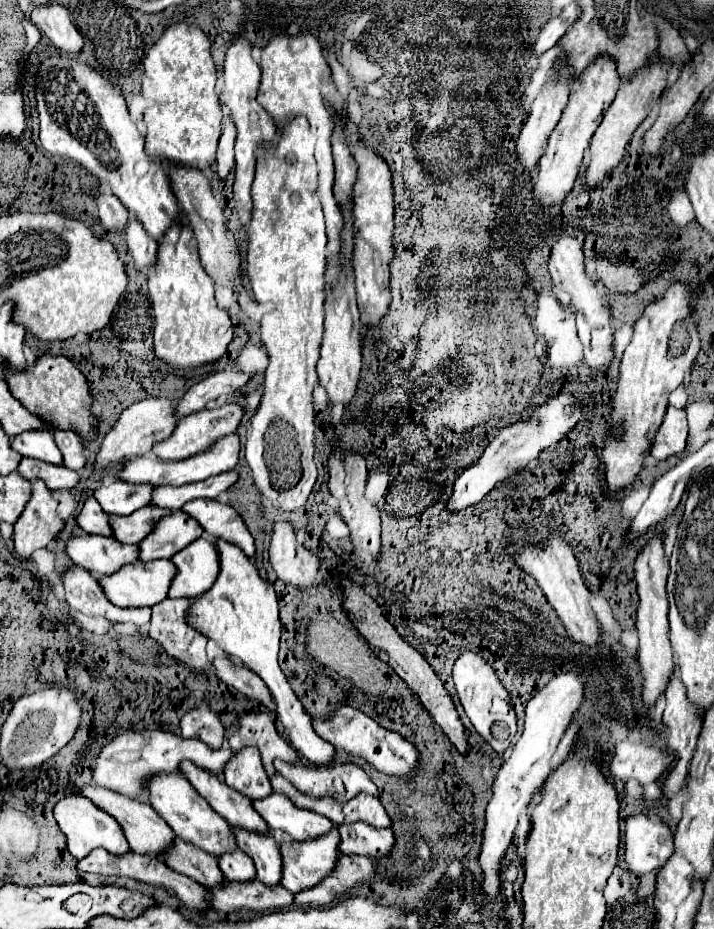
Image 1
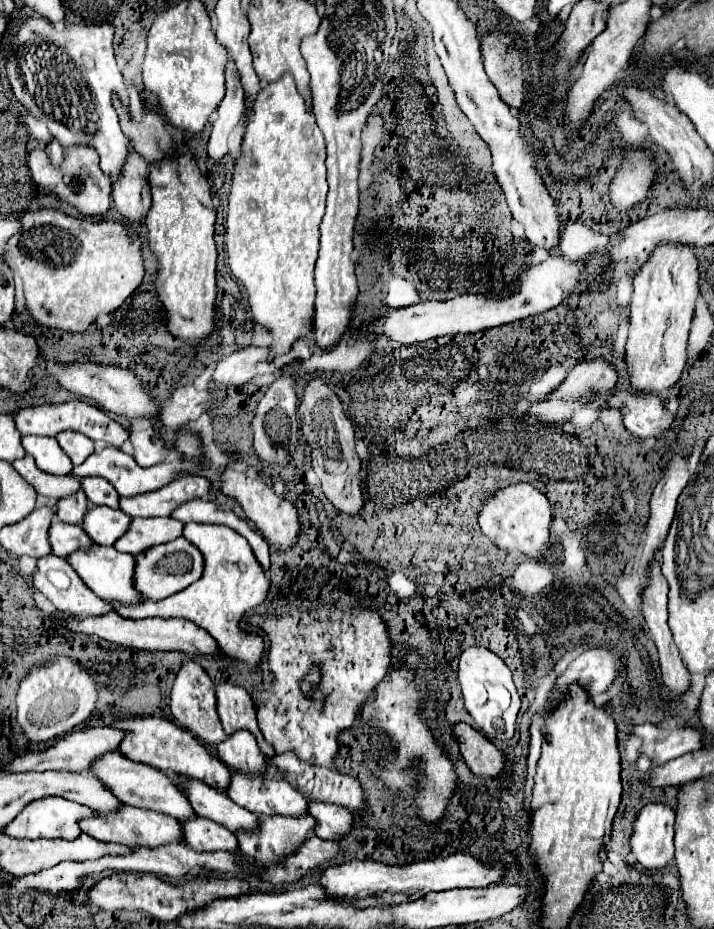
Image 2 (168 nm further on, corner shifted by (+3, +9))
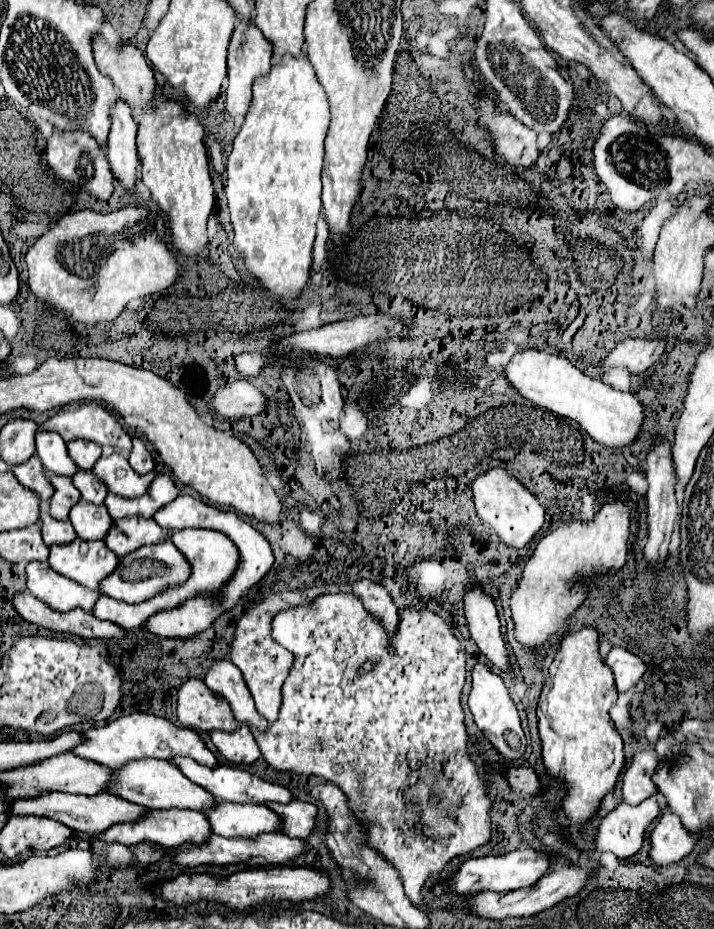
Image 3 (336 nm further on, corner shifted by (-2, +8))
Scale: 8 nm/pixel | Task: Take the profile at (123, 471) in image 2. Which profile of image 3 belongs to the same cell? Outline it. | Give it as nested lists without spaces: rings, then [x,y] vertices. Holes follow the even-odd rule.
[[[116,451],[110,455],[102,455],[96,461],[96,465],[92,467],[92,473],[98,479],[102,479],[114,495],[130,497],[130,499],[146,495],[154,477],[160,475],[156,469],[148,475],[136,475],[136,471],[130,467],[128,459]]]

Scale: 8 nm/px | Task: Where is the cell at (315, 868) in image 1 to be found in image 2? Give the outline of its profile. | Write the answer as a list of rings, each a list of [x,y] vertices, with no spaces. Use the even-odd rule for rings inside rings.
[[[305,814],[301,818],[261,818],[261,830],[257,834],[237,834],[239,848],[259,860],[259,864],[277,864],[281,858],[293,854],[299,844],[313,832],[315,820]]]

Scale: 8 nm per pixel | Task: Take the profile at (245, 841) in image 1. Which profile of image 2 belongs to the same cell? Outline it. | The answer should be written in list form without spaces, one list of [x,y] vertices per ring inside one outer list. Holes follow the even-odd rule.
[[[177,776],[177,786],[185,792],[189,798],[189,804],[193,806],[195,814],[211,818],[231,832],[235,830],[253,830],[257,826],[257,816],[249,810],[237,806],[231,802],[225,794],[219,790],[213,790],[211,786],[205,786],[205,782],[197,782],[193,778]]]

